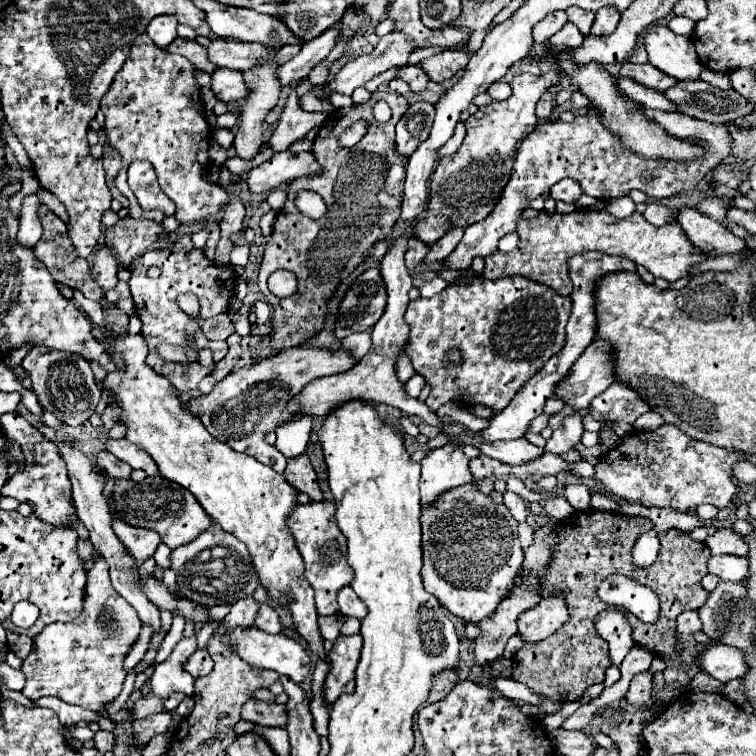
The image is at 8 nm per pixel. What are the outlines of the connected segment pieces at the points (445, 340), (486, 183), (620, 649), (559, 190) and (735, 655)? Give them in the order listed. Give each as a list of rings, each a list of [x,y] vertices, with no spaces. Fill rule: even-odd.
[[[507,276],[499,280],[475,278],[449,286],[433,298],[421,296],[417,300],[411,300],[405,312],[405,322],[409,324],[410,330],[409,344],[406,345],[405,351],[415,372],[425,376],[427,384],[431,386],[431,394],[425,404],[433,412],[437,412],[437,408],[447,402],[483,404],[493,408],[495,412],[503,410],[507,402],[511,402],[511,398],[519,392],[519,388],[565,346],[565,326],[569,314],[569,296],[559,296],[549,286],[537,284],[525,276]],[[455,346],[463,352],[463,364],[447,370],[447,350],[452,350]]]
[[[551,70],[543,76],[531,76],[521,74],[513,78],[511,88],[513,96],[503,102],[491,102],[489,106],[479,108],[477,114],[469,116],[467,136],[459,150],[451,156],[445,156],[437,162],[431,184],[429,184],[429,216],[421,218],[415,224],[415,236],[425,242],[427,246],[435,244],[449,228],[453,226],[469,226],[473,222],[483,220],[499,200],[499,194],[503,186],[507,184],[507,178],[511,174],[511,166],[515,160],[515,150],[523,138],[537,126],[537,114],[535,104],[541,98],[543,92],[547,92],[551,86],[559,84],[563,76],[557,70]]]
[[[605,610],[597,616],[597,630],[603,640],[609,644],[609,660],[613,666],[619,666],[625,654],[633,648],[631,626],[627,618],[617,610]]]
[[[563,178],[563,180],[559,180],[559,182],[551,188],[549,194],[551,194],[555,200],[575,202],[575,200],[583,194],[583,190],[581,190],[579,182],[575,182],[573,178]]]
[[[717,644],[703,656],[699,656],[699,666],[719,682],[743,678],[749,672],[749,664],[743,650],[727,644]]]

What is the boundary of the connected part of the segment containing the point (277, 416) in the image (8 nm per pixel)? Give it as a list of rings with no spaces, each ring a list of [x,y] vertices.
[[[299,346],[281,350],[275,356],[263,358],[243,368],[235,368],[221,382],[215,384],[209,396],[191,398],[183,402],[183,408],[195,414],[215,440],[231,446],[237,452],[257,458],[259,462],[271,466],[275,472],[281,474],[285,470],[287,458],[275,446],[265,442],[265,434],[279,426],[287,402],[295,394],[299,394],[305,384],[321,376],[345,372],[353,364],[355,364],[353,358],[345,350],[329,352],[321,348],[299,348]]]

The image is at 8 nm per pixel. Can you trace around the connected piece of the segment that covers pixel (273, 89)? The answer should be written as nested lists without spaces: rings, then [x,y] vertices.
[[[261,62],[259,66],[251,68],[251,72],[245,72],[251,94],[243,104],[241,122],[233,146],[237,156],[247,162],[261,152],[261,144],[263,144],[261,126],[265,114],[269,114],[279,100],[281,86],[275,78],[275,68],[277,68],[275,62]]]

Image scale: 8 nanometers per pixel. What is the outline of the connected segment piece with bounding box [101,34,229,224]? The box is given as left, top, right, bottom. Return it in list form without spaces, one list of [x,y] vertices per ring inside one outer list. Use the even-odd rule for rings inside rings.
[[[141,34],[103,96],[101,106],[109,144],[119,152],[123,164],[131,164],[133,160],[149,160],[155,164],[161,190],[177,206],[177,222],[195,222],[213,216],[227,206],[227,190],[205,180],[211,130],[199,100],[195,66],[187,58],[155,46],[147,34]]]

